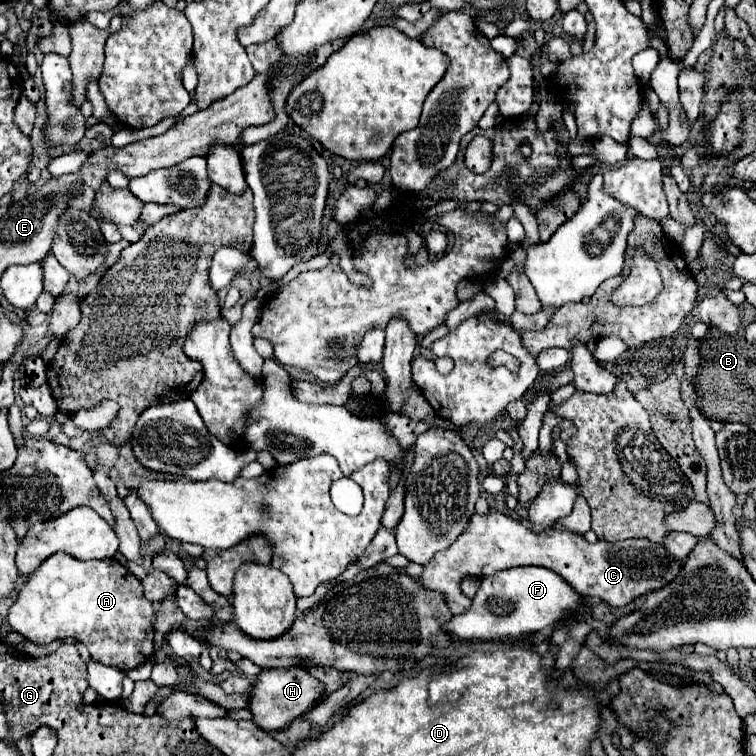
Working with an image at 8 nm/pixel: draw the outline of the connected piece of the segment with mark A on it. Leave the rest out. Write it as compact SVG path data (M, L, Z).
M55 552L49 556L25 582L17 600L9 608L7 622L15 632L25 636L35 644L51 644L55 640L79 640L83 642L91 658L105 666L113 666L119 670L133 670L139 664L145 664L153 656L153 604L145 600L141 582L115 558L107 560L75 560L67 552Z

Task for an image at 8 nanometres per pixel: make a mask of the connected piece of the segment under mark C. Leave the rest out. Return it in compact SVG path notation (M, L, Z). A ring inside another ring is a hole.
M489 508L483 516L475 512L467 532L463 532L447 552L435 554L423 566L423 574L419 578L425 588L443 594L445 604L453 614L461 614L471 606L469 598L461 592L463 578L481 578L513 566L543 566L563 576L563 580L585 598L597 596L611 606L625 606L633 598L669 584L681 570L681 560L671 560L661 544L653 544L643 538L613 544L599 540L589 544L583 536L569 530L545 528L537 534L519 520Z

